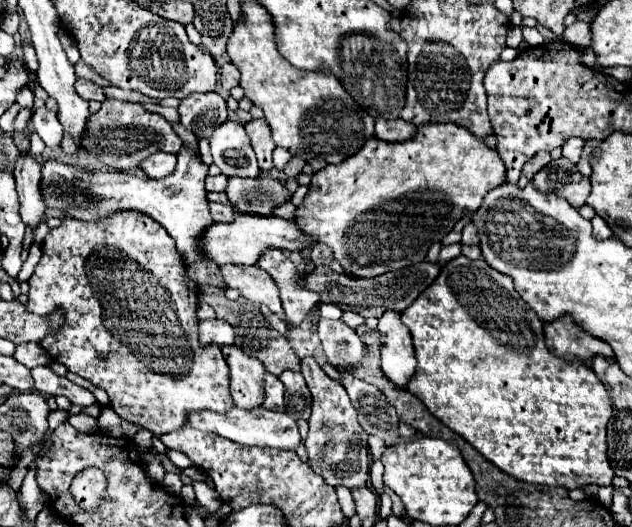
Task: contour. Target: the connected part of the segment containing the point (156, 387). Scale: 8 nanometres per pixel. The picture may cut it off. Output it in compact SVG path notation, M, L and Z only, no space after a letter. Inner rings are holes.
M118 211L118 215L108 215L108 219L98 219L94 223L82 223L80 219L62 219L62 225L56 229L50 229L44 243L42 243L42 259L36 265L32 277L28 279L30 283L30 291L28 291L28 303L26 309L30 313L36 313L40 317L48 317L52 315L56 309L60 309L64 313L64 321L58 327L58 331L46 335L46 339L42 339L42 347L50 353L50 357L58 363L62 363L64 367L68 367L68 371L88 379L90 383L94 383L96 387L104 389L110 397L110 407L126 421L142 425L144 429L148 429L154 435L164 435L168 431L180 429L186 423L186 415L192 411L200 411L200 409L212 409L218 413L226 413L234 407L234 399L230 395L230 375L228 375L228 365L226 359L222 355L222 351L216 345L202 345L198 339L198 317L196 317L196 309L198 309L198 287L194 281L190 281L190 277L186 275L186 265L182 261L182 257L176 251L174 239L170 239L170 235L166 233L164 227L160 227L160 223L154 223L154 219L150 219L148 215L138 215L136 211ZM98 355L108 355L106 361L100 361Z

